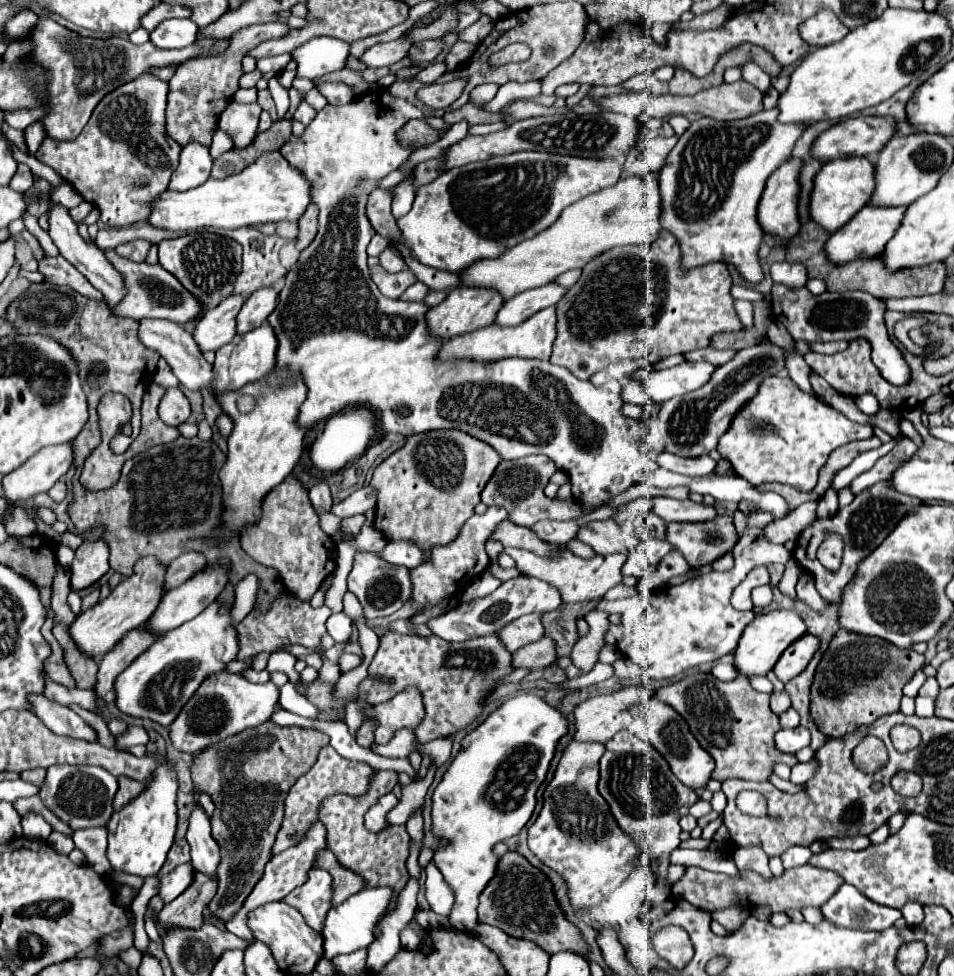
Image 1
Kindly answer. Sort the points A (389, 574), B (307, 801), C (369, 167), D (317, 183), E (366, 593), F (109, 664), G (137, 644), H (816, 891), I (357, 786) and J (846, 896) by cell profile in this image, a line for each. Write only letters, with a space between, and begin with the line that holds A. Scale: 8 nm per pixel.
A E
B I
C D
F G
H
J

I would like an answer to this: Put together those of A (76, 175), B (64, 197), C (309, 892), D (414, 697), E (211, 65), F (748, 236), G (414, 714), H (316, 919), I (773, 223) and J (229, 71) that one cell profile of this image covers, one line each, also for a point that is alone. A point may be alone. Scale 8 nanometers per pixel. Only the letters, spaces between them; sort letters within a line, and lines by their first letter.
A
B
C H
D G
E J
F
I

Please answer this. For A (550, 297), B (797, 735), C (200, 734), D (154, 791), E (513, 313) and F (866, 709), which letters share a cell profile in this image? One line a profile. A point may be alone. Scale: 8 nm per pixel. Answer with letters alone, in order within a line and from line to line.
A E
B
C
D
F

